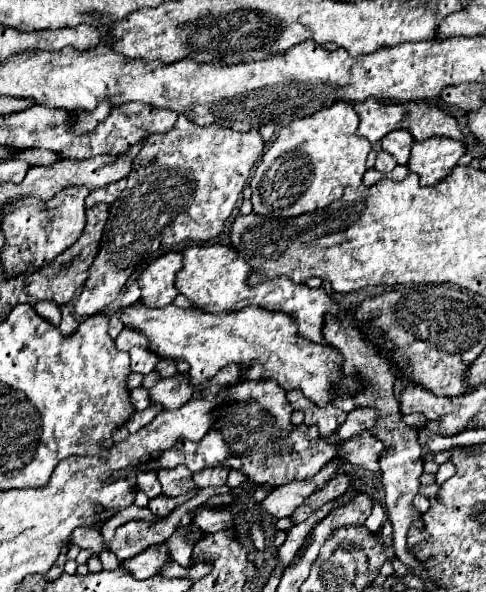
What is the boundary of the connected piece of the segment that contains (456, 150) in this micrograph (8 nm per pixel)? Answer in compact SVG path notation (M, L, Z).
M427 138L415 142L407 168L421 178L421 186L433 186L451 174L459 158L465 154L465 146L449 138Z

